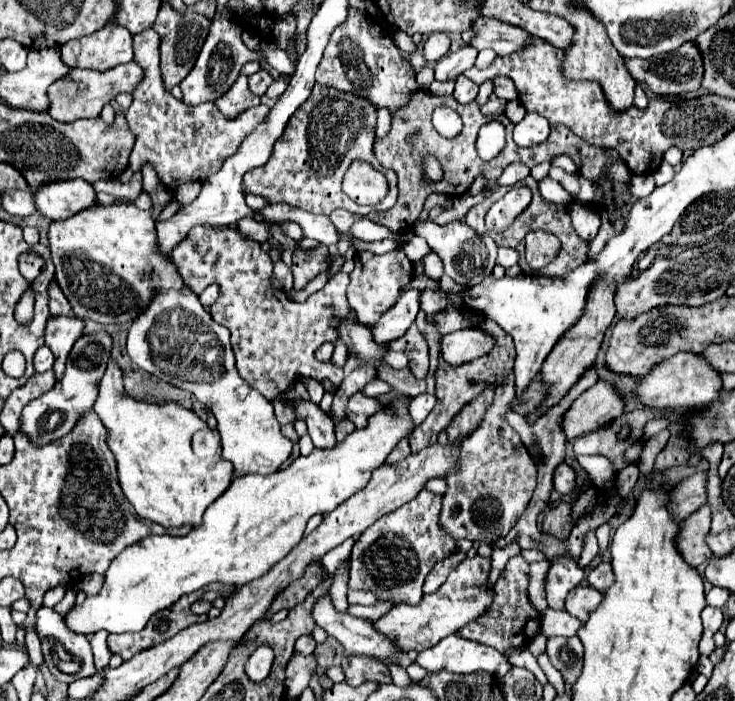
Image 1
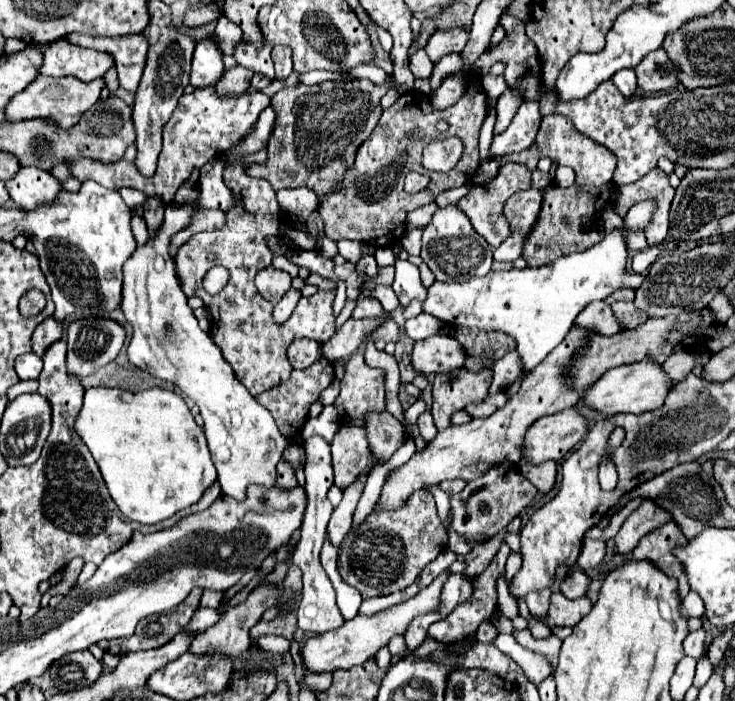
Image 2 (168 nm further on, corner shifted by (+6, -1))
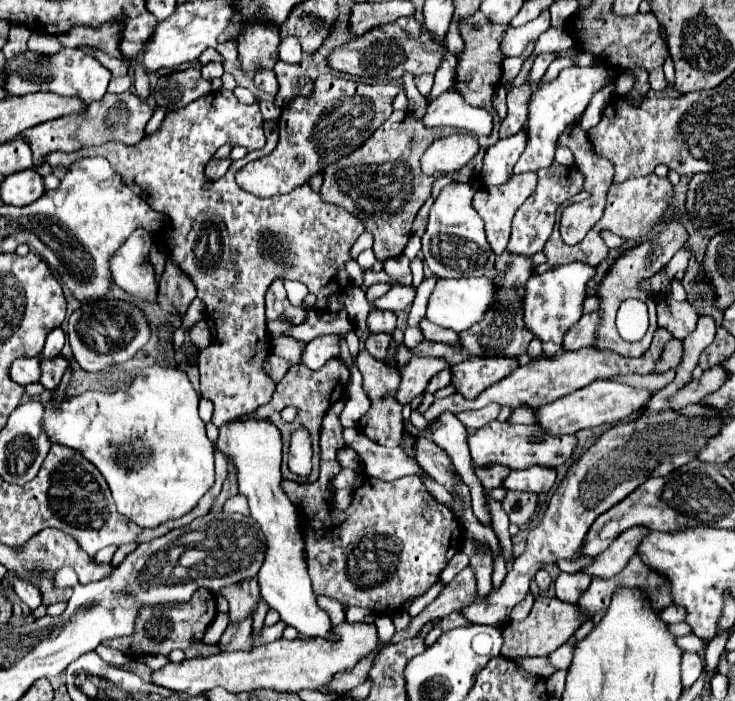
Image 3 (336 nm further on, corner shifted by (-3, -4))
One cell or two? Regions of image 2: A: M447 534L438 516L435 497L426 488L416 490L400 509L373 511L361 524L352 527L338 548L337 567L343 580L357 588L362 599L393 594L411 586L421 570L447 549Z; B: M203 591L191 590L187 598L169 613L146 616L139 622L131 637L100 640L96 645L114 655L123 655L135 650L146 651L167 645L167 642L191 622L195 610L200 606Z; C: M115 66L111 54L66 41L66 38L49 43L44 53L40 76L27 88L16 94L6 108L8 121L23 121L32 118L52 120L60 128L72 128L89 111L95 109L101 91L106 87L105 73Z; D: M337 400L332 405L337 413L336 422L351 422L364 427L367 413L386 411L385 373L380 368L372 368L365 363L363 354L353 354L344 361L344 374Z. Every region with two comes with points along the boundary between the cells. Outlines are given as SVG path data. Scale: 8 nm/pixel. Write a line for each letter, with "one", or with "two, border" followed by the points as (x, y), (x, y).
A: one
B: one
C: two, border (40, 75), (75, 76), (82, 81), (93, 80), (99, 76), (103, 77)
D: one

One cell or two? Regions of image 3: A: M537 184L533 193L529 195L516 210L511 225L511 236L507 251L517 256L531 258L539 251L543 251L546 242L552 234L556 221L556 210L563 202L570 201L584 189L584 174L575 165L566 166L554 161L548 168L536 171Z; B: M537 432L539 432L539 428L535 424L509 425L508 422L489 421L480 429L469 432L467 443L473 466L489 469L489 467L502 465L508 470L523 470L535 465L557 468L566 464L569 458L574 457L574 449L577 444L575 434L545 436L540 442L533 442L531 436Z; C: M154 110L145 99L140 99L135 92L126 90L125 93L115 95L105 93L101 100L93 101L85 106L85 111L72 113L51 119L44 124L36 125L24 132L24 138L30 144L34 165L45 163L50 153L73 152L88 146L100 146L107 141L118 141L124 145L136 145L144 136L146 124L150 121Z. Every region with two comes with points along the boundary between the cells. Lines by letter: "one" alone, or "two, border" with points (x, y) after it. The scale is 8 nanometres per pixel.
A: one
B: one
C: one

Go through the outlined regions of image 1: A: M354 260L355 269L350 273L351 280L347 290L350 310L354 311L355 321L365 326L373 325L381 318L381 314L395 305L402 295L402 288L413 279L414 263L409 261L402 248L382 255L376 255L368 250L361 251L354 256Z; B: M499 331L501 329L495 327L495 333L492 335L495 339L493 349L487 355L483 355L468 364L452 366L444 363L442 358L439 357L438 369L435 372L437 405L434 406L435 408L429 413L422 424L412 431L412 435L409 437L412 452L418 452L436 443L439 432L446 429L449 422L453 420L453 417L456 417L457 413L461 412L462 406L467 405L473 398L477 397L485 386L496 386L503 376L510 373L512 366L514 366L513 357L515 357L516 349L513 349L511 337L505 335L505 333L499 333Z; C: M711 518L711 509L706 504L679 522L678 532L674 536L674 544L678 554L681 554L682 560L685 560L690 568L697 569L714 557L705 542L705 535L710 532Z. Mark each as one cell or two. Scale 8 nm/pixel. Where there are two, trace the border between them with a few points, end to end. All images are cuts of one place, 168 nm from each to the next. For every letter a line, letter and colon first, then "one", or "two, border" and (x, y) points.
A: one
B: one
C: one

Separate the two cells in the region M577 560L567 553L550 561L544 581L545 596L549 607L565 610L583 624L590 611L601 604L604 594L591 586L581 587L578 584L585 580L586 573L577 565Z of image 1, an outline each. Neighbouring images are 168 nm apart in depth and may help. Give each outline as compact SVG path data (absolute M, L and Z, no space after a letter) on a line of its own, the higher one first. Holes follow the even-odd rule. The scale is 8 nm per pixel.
M567 553L550 561L544 584L546 603L552 609L564 610L564 601L570 588L585 580L586 573L577 565L577 560L578 558L573 558L572 554Z
M577 583L576 586L570 588L565 598L564 610L569 613L569 616L576 617L583 624L586 623L590 611L593 611L601 604L603 597L604 594L597 591L597 589L593 589L591 586L581 587Z

